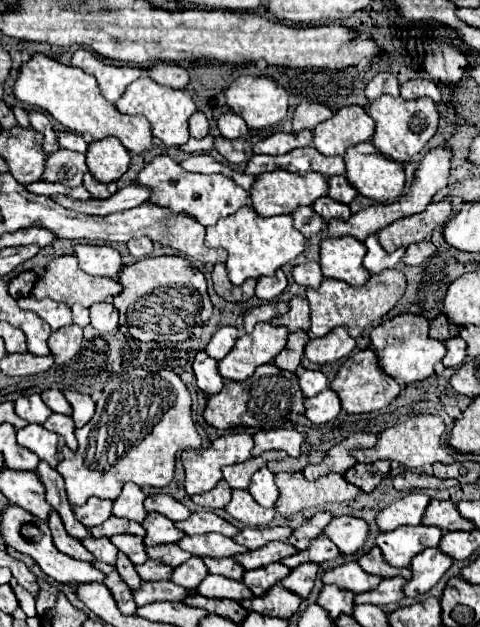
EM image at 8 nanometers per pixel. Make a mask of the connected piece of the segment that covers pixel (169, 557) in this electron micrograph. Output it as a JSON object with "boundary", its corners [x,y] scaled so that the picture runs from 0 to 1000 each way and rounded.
{"boundary":[[[371,868],[313,871],[313,874],[304,874],[304,884],[308,884],[308,890],[329,893],[329,896],[342,896],[342,900],[350,900],[358,906],[383,900],[396,890],[396,880],[383,880],[379,874],[371,874]]]}

